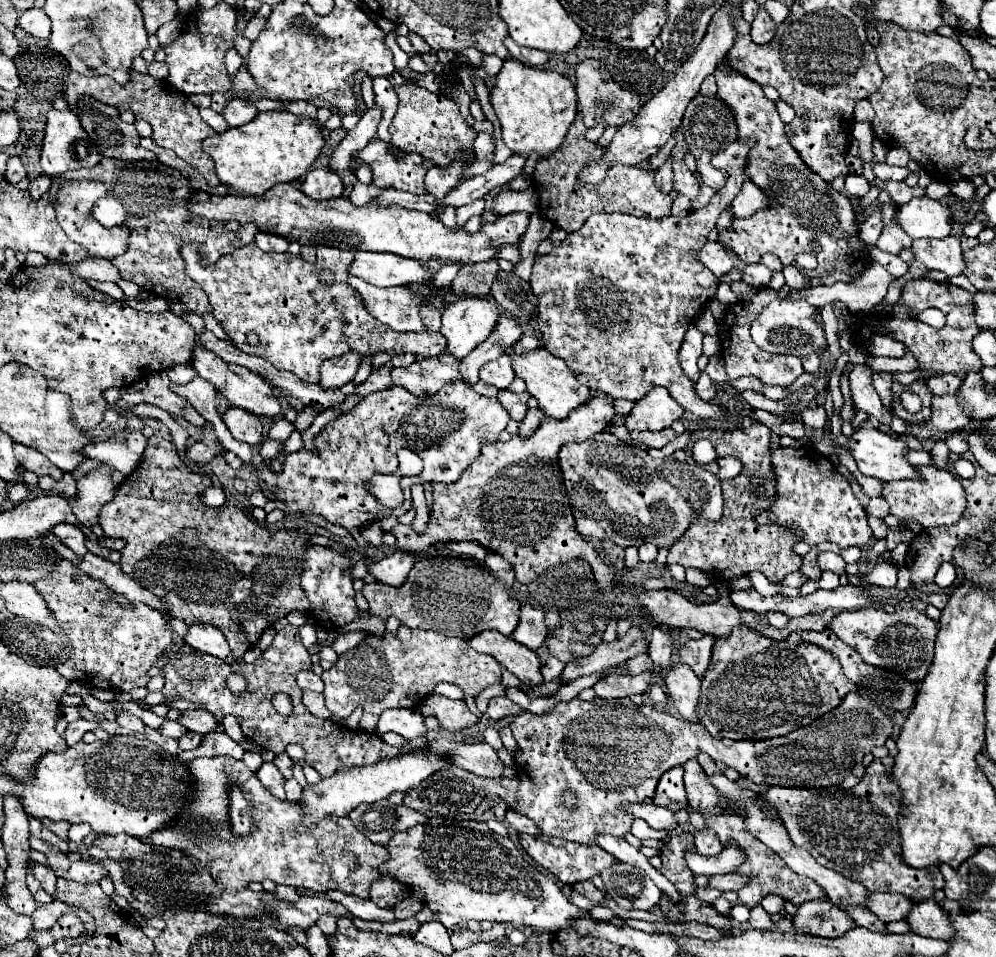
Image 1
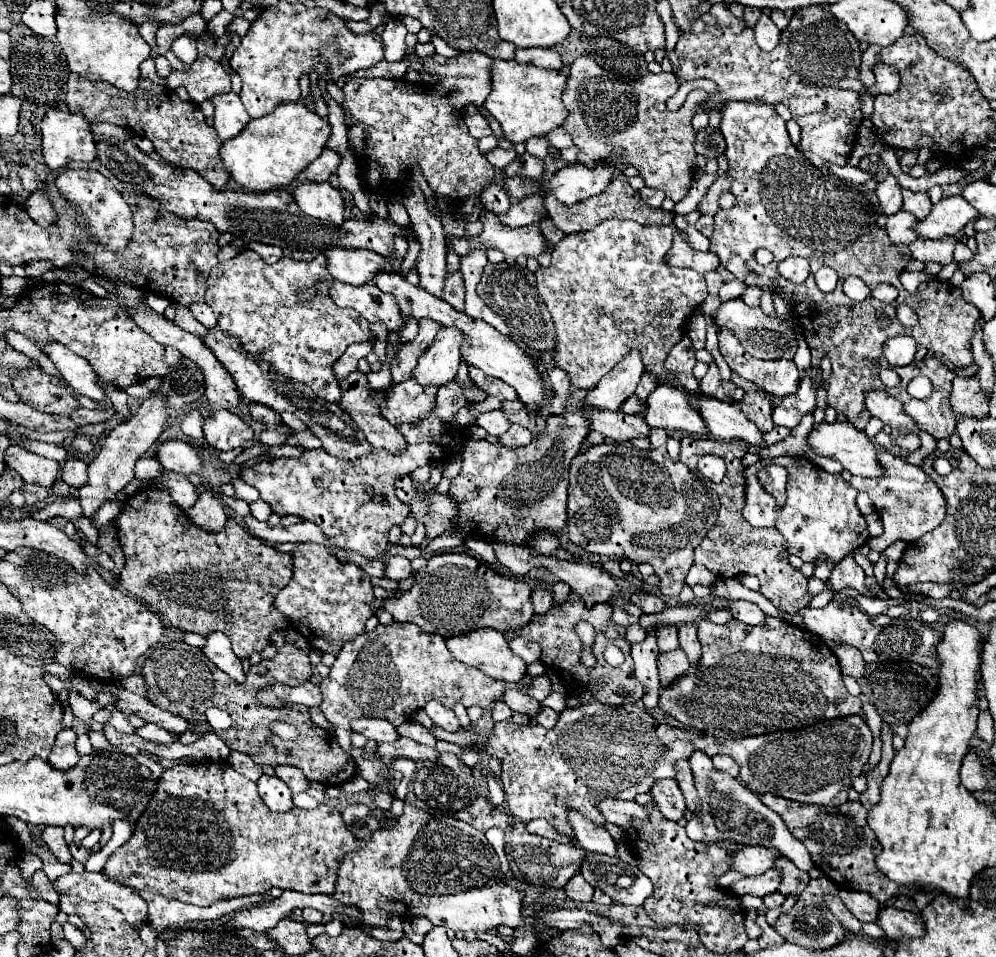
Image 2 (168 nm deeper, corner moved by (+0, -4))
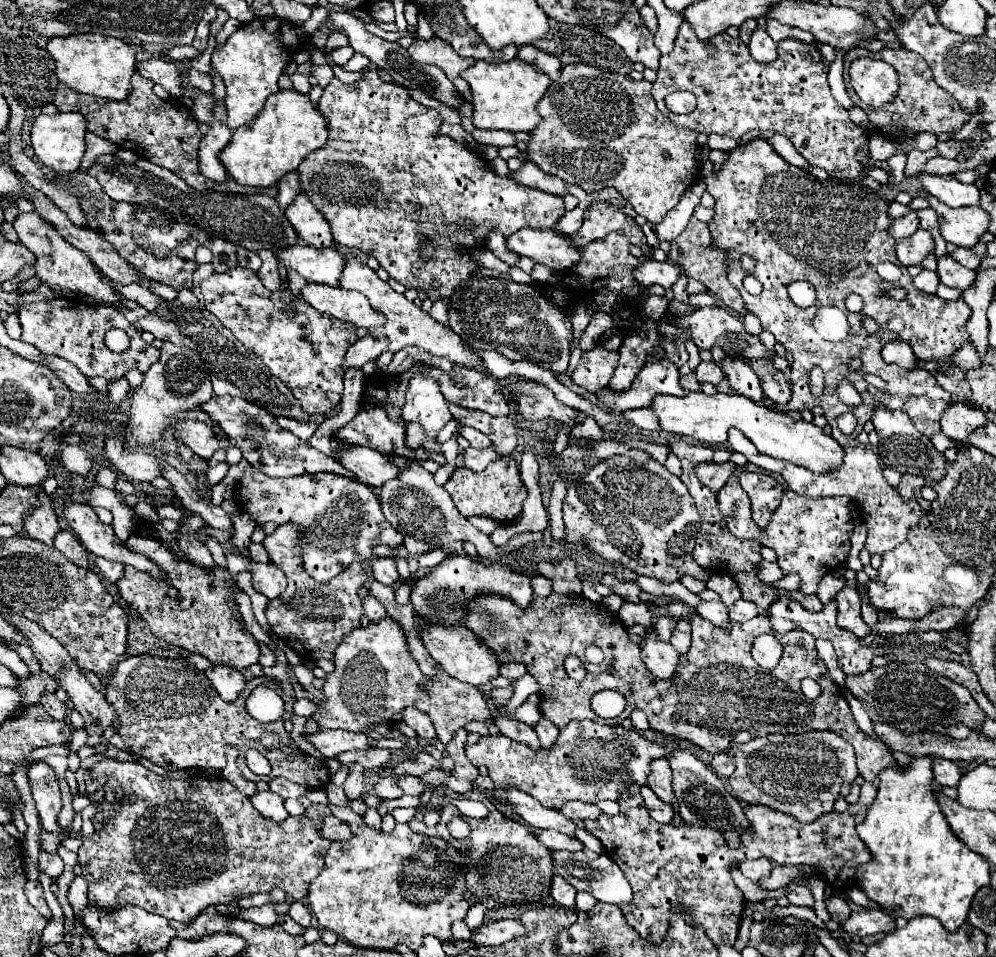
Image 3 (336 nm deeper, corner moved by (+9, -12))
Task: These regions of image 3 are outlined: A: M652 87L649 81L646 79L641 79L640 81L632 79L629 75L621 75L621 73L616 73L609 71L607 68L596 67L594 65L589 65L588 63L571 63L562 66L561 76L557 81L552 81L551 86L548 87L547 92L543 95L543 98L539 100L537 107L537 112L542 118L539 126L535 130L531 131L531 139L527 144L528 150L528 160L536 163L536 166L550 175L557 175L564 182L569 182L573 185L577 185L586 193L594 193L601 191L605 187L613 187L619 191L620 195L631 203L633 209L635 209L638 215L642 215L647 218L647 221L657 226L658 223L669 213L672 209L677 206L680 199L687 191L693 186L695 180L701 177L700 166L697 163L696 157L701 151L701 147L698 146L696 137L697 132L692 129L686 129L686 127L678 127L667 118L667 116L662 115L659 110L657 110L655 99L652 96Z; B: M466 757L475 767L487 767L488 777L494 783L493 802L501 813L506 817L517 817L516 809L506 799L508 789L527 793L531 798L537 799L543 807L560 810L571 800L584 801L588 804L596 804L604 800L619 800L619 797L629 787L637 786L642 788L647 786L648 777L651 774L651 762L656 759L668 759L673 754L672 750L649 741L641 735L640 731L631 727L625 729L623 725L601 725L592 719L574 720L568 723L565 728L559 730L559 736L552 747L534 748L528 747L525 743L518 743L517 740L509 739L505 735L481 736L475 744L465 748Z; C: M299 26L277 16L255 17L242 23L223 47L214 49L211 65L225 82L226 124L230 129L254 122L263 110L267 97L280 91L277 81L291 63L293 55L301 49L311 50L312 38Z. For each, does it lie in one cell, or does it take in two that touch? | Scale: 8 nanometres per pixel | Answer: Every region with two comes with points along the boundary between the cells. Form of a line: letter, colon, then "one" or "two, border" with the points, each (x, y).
A: one
B: one
C: one

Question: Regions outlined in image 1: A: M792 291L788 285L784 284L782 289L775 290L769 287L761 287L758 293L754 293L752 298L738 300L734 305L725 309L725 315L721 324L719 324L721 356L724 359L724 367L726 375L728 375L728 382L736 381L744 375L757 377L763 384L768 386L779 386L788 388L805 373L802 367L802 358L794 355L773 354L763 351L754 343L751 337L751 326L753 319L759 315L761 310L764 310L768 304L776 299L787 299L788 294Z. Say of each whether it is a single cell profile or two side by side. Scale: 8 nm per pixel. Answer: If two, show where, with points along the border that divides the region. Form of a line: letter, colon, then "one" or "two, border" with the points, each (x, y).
A: one

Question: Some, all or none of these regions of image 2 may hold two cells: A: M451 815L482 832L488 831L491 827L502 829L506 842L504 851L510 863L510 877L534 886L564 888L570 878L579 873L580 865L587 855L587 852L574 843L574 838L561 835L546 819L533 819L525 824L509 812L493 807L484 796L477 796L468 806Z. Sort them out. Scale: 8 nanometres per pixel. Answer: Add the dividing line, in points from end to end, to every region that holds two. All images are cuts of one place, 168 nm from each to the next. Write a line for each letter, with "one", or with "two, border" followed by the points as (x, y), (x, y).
A: two, border (527, 824), (526, 828), (534, 834), (559, 842), (573, 843)

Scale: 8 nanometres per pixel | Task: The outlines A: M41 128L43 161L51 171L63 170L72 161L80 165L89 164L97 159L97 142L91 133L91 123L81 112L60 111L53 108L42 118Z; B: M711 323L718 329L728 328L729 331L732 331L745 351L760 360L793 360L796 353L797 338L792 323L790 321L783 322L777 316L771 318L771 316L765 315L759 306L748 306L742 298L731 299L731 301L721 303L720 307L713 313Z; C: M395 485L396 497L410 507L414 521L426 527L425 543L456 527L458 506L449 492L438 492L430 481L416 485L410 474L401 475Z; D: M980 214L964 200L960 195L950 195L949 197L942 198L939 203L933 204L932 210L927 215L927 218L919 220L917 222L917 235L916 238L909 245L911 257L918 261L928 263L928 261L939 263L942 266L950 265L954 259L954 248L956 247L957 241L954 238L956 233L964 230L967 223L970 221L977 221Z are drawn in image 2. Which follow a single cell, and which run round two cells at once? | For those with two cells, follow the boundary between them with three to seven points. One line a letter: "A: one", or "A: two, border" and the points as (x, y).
A: one
B: one
C: one
D: two, border (953, 236), (936, 238), (919, 238)

